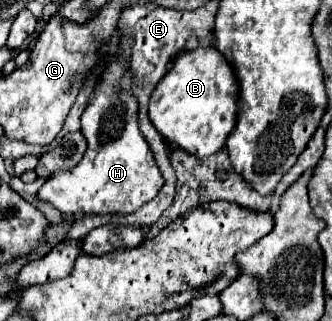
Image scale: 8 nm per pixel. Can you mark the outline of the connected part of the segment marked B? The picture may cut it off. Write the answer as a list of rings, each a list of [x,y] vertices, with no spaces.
[[[199,47],[195,51],[183,51],[157,83],[149,101],[149,119],[167,143],[195,157],[209,157],[225,145],[235,125],[237,93],[233,69],[217,49]]]

